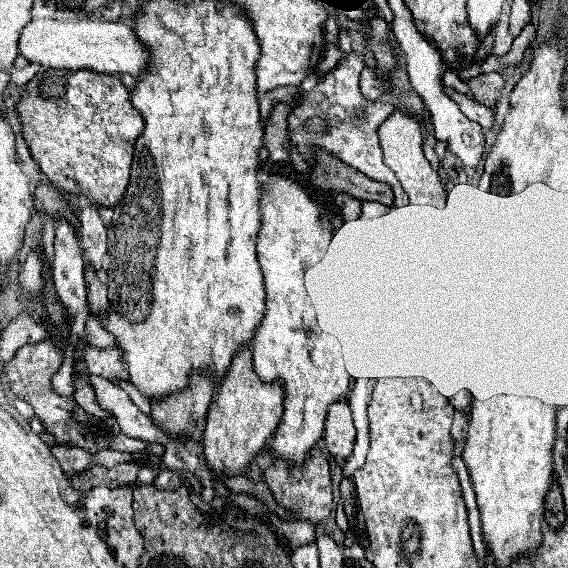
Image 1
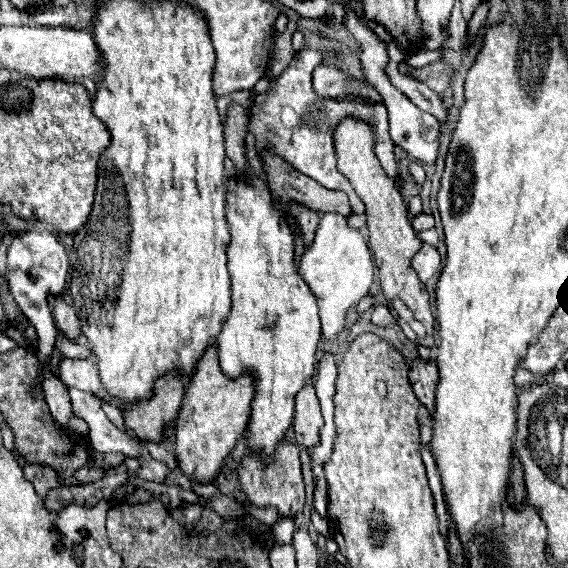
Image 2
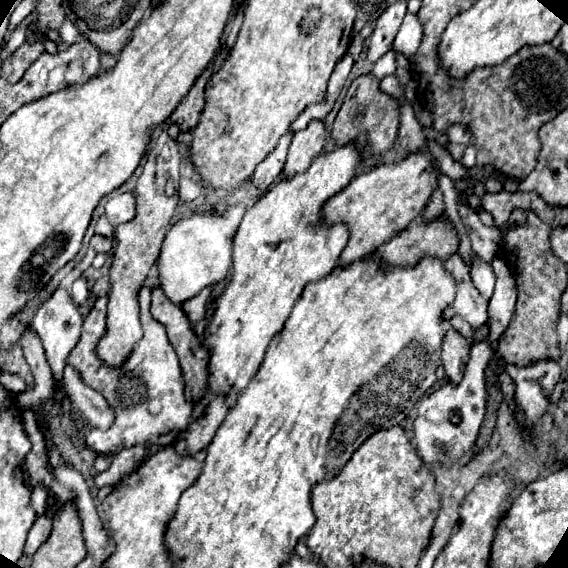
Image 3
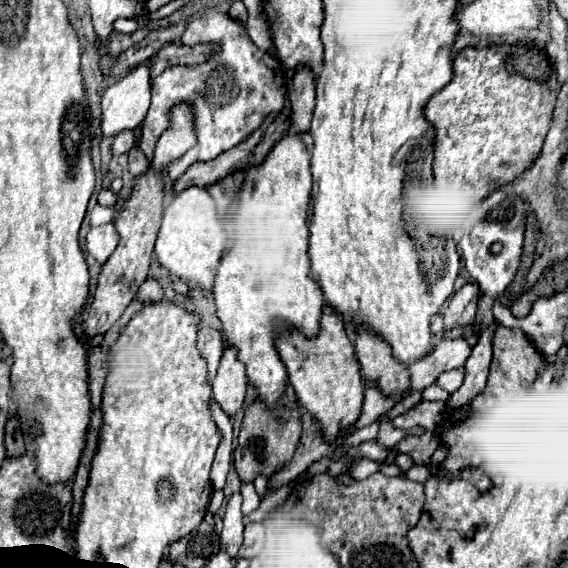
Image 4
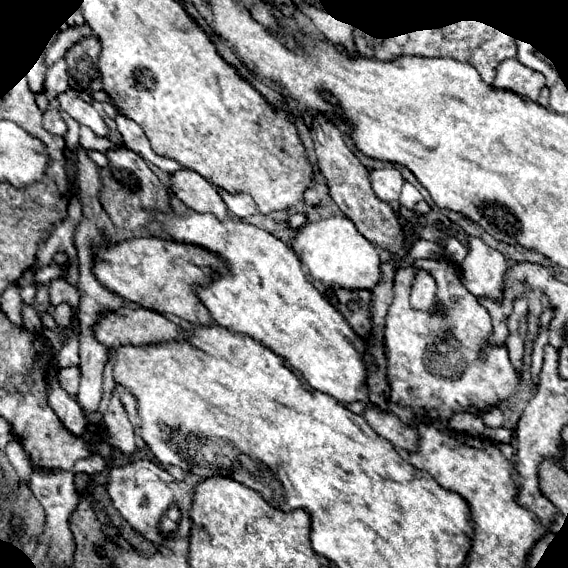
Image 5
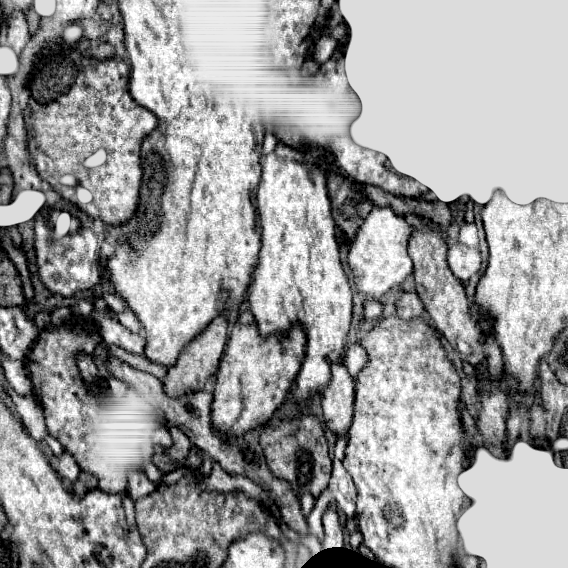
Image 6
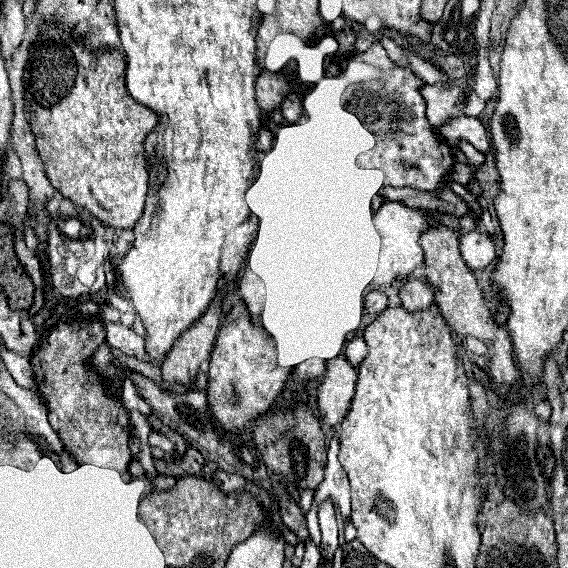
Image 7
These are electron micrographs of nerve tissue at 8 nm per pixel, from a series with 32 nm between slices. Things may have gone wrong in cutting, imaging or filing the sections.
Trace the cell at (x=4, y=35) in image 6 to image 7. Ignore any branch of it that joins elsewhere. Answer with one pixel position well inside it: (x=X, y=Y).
(x=11, y=19)

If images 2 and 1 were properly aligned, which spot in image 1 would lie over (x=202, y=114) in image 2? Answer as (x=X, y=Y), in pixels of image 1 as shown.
(x=241, y=104)

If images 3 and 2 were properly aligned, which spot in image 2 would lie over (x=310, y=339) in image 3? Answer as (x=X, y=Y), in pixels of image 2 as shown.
(x=196, y=258)

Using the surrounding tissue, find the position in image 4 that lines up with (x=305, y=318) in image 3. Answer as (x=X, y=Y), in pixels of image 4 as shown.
(x=323, y=254)

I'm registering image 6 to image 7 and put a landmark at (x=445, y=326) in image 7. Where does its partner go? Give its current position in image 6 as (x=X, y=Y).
(x=436, y=331)

